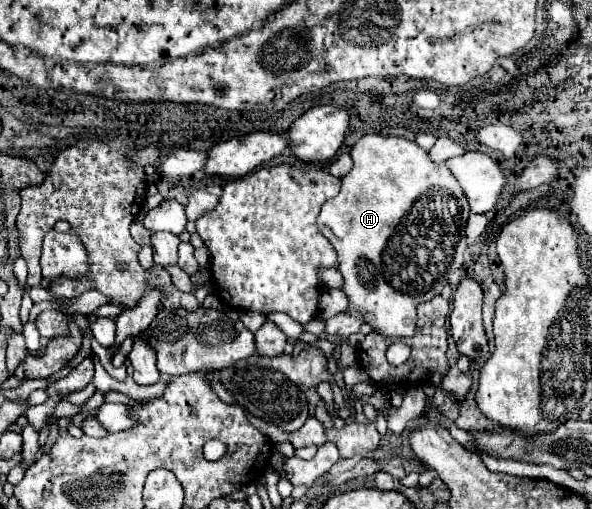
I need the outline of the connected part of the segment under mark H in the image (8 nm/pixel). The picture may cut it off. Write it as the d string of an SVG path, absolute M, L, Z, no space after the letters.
M363 135L351 149L353 169L341 179L341 193L329 199L319 213L319 231L337 251L337 267L343 275L341 291L349 299L347 313L361 317L383 337L413 337L417 305L441 295L447 285L449 267L457 251L465 251L465 225L469 217L461 185L447 173L445 163L433 163L427 151L403 137Z

